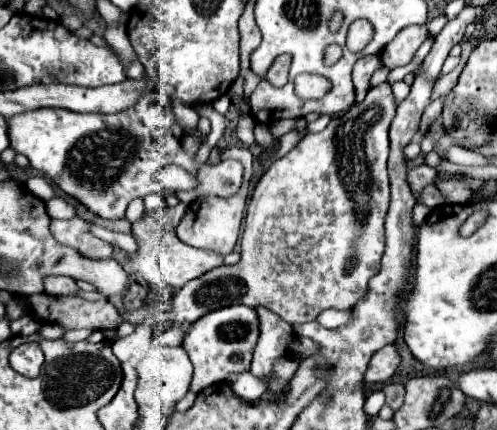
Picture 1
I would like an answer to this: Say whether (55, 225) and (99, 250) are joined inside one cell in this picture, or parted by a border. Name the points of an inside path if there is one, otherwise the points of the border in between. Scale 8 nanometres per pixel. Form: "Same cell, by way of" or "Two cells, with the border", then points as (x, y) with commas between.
Same cell, by way of (76, 243)

